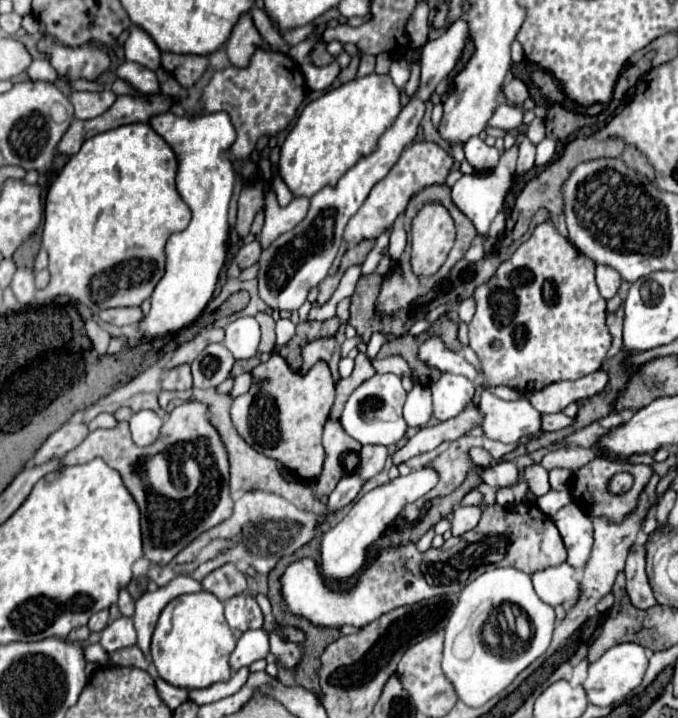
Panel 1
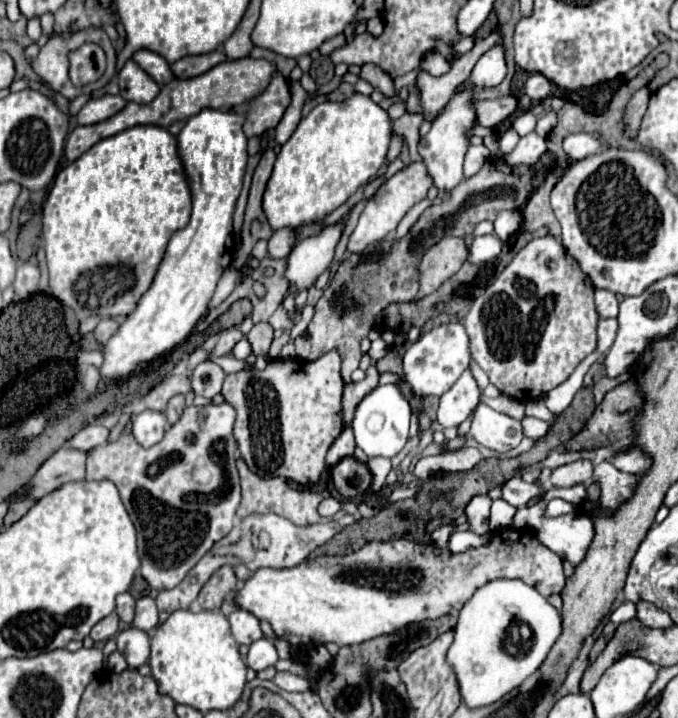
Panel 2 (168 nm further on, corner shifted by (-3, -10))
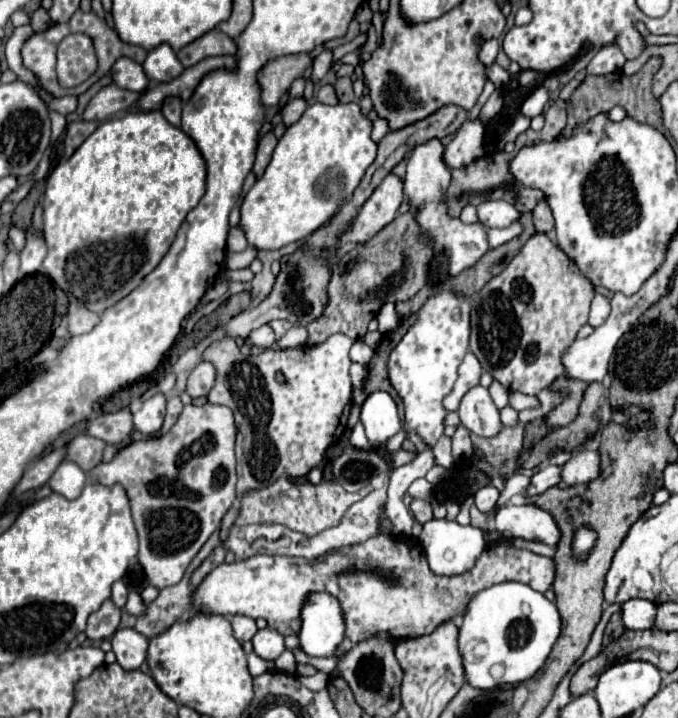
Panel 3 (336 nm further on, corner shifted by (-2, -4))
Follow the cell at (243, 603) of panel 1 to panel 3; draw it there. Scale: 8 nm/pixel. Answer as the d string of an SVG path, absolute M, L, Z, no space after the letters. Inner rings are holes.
M231 616L231 624L233 624L233 634L239 642L245 642L245 640L251 640L257 632L257 626L255 626L255 620L249 618L249 616Z

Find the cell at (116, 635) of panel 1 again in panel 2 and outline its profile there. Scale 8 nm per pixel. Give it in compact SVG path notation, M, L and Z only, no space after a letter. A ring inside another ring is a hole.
M128 628L118 634L118 652L126 658L128 668L140 668L150 656L150 636L142 630Z

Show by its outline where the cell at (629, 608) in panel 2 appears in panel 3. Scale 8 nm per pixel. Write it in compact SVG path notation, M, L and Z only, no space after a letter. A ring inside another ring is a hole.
M627 600L621 604L623 624L629 630L647 630L653 628L655 604L649 600Z

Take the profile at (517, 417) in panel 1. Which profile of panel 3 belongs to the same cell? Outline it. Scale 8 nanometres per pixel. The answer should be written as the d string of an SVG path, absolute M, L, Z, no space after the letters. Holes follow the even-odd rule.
M475 386L465 394L459 406L459 418L477 436L497 436L503 430L499 410L483 386Z

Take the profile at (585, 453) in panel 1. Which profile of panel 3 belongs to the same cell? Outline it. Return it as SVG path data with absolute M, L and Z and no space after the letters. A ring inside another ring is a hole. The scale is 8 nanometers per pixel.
M583 448L575 452L563 466L561 466L561 480L567 486L587 484L599 476L599 454L597 450Z

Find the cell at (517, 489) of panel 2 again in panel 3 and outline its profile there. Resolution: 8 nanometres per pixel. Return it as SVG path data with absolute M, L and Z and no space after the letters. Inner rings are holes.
M547 464L547 466L539 468L539 470L531 476L531 484L529 484L527 490L523 492L523 496L531 500L531 498L543 494L545 490L557 486L559 480L561 480L561 476L559 476L559 466L551 466L551 464Z

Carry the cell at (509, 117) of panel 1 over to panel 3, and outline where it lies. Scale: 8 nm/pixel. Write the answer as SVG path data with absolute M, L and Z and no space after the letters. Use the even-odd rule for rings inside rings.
M543 86L537 88L537 90L523 102L521 114L527 116L527 118L535 118L535 116L543 114L543 108L545 108L547 100L549 100L549 92L547 92Z

